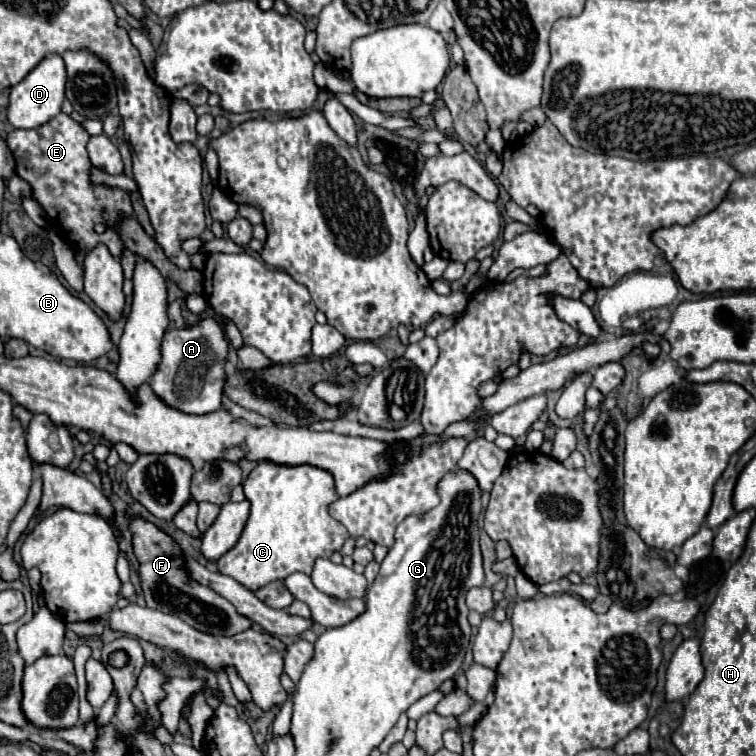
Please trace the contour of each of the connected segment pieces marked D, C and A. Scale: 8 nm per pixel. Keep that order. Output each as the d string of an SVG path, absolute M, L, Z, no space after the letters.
M46 56L38 68L34 68L20 84L10 90L8 104L8 120L14 128L38 128L60 114L64 102L64 86L66 86L66 68L62 64L62 56Z
M258 462L242 486L252 504L250 518L236 546L220 556L216 566L218 572L232 576L248 590L256 592L294 572L312 574L318 558L330 558L346 542L346 528L328 514L328 506L338 498L330 472L314 466L286 468L272 462Z
M206 316L188 328L166 330L160 346L160 362L148 384L166 404L186 414L208 414L220 408L226 382L224 364L228 362L228 338L224 322Z

